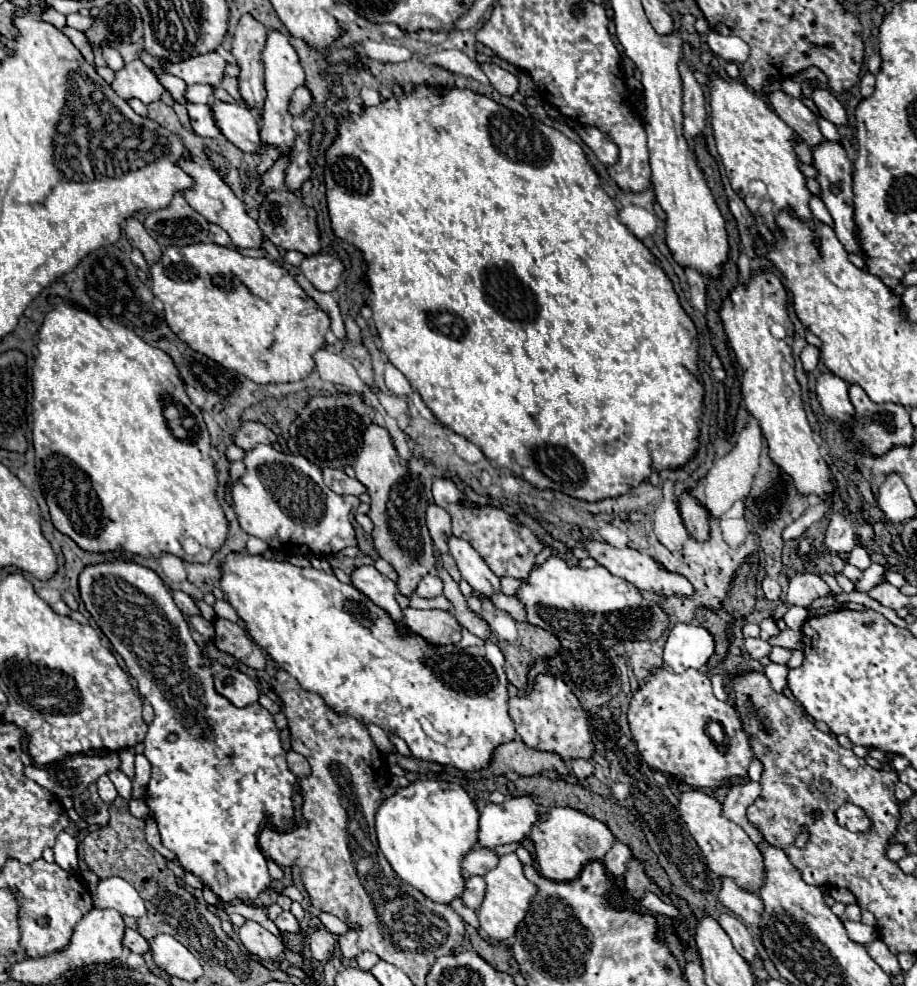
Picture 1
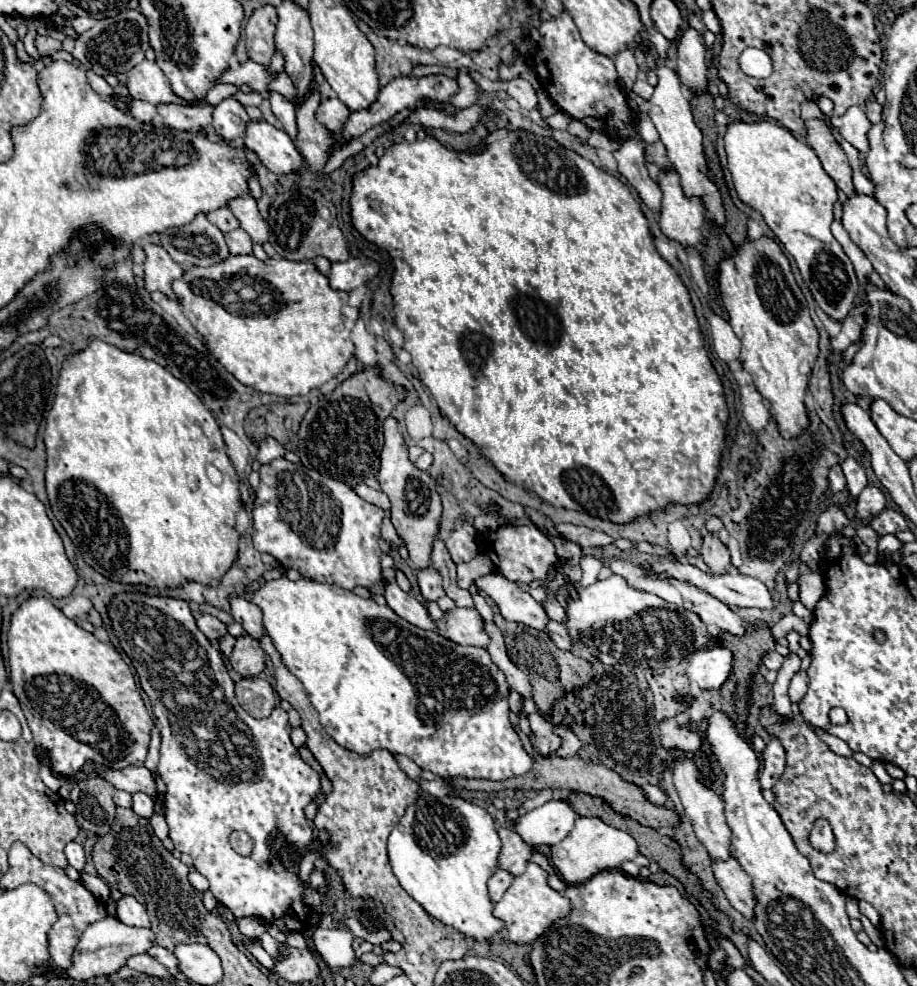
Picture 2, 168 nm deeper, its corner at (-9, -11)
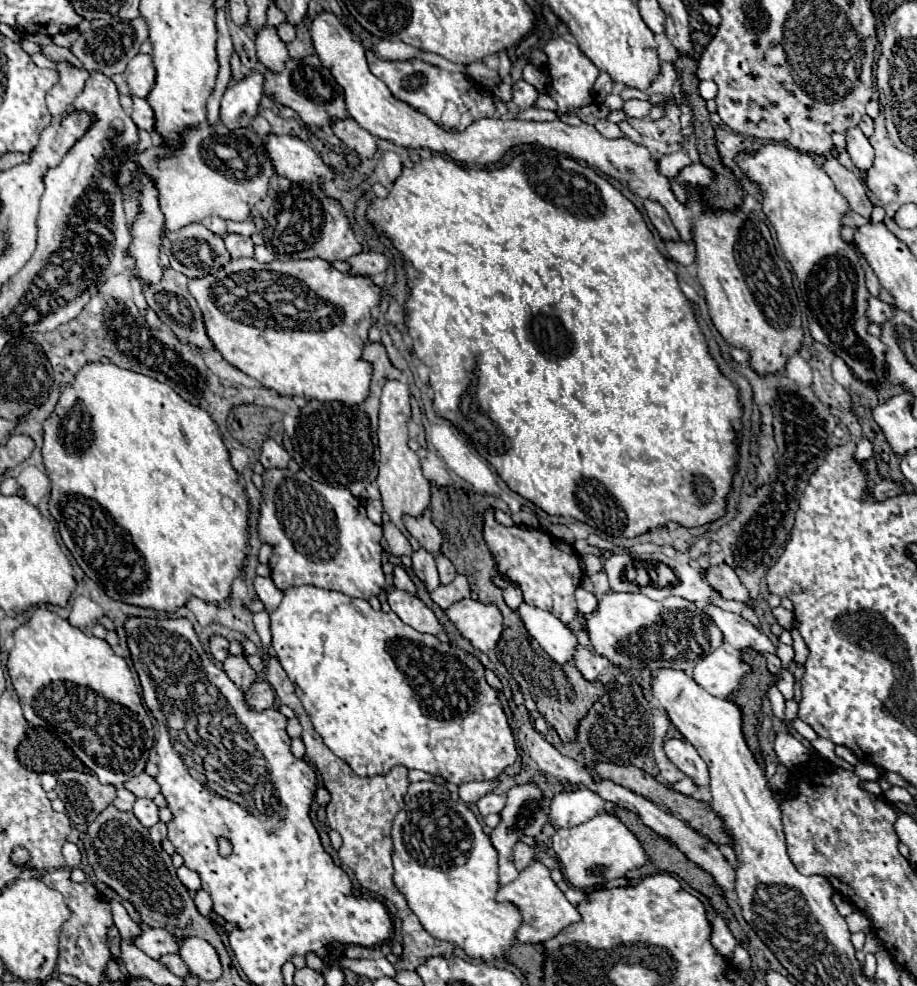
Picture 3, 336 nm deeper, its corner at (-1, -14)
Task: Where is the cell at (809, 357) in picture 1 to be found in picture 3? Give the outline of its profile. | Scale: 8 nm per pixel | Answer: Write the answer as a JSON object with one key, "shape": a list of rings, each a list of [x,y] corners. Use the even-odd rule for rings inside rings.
{"shape":[[[869,298],[869,310],[867,310],[867,318],[871,322],[885,322],[891,318],[891,312],[893,312],[893,306],[891,304],[885,304],[877,298]]]}

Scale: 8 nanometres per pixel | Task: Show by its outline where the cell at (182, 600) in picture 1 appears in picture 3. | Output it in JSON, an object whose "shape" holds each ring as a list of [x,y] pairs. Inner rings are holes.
{"shape":[[[213,636],[211,638],[211,654],[215,656],[217,664],[223,664],[223,660],[227,660],[227,656],[229,656],[229,642],[223,636]]]}

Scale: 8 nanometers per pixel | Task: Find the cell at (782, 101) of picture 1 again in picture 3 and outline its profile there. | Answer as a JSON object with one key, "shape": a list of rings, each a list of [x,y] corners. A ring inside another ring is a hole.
{"shape":[[[831,156],[825,158],[823,170],[835,182],[839,194],[851,204],[851,210],[857,212],[857,214],[861,214],[861,216],[865,216],[865,218],[869,218],[871,210],[873,210],[873,204],[871,204],[871,200],[865,194],[863,182],[851,170],[847,170],[845,166],[841,166],[839,160],[835,160]]]}

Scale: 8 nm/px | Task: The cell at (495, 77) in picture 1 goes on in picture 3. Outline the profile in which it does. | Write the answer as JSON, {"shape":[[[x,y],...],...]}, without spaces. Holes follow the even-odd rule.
{"shape":[[[525,80],[513,84],[513,102],[515,102],[521,110],[535,106],[537,96],[539,96],[539,92],[537,92],[531,84],[527,84]]]}

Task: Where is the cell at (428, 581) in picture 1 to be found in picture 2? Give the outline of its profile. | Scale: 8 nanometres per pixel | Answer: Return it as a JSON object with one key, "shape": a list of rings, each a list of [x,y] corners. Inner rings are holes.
{"shape":[[[433,567],[421,569],[417,573],[417,581],[419,581],[421,595],[427,601],[437,601],[437,599],[445,597],[445,591],[443,591],[443,585],[441,585],[441,577],[439,577],[439,573]]]}

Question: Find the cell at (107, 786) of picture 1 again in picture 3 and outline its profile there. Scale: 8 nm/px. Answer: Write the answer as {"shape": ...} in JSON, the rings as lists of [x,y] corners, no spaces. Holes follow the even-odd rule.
{"shape":[[[119,788],[117,790],[117,798],[113,800],[113,804],[119,808],[119,810],[131,810],[133,808],[133,804],[135,804],[135,794],[133,792],[129,792],[127,788]]]}

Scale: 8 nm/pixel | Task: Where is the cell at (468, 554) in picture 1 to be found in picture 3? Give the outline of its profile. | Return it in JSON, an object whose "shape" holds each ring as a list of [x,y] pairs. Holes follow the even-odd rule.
{"shape":[[[525,602],[517,608],[517,612],[519,612],[527,632],[541,644],[541,648],[555,662],[559,662],[559,664],[573,662],[579,642],[567,624],[563,624],[559,618],[551,616],[551,612],[529,606]]]}

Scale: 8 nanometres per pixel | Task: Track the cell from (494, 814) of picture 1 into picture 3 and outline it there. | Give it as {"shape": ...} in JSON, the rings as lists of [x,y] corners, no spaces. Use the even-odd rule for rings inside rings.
{"shape":[[[575,788],[557,794],[549,808],[549,820],[555,828],[571,828],[583,824],[603,812],[609,804],[589,788]]]}

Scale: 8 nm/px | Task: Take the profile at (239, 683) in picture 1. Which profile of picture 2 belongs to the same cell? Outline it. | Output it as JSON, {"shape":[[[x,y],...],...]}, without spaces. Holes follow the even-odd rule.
{"shape":[[[231,667],[229,675],[235,681],[235,695],[239,705],[255,719],[267,717],[275,707],[275,691],[261,677],[239,677]]]}

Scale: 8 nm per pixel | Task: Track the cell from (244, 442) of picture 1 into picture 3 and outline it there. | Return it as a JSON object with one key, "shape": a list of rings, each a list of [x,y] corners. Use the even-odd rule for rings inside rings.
{"shape":[[[265,440],[263,442],[259,462],[265,468],[287,468],[289,460],[291,460],[291,456],[285,452],[285,448],[281,444],[277,444],[275,440]]]}

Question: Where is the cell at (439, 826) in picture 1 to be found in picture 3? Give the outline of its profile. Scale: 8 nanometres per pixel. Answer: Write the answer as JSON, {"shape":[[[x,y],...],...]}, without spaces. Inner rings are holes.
{"shape":[[[419,796],[411,800],[393,820],[393,866],[395,866],[395,886],[407,898],[409,908],[415,912],[423,928],[439,938],[459,946],[469,958],[481,958],[485,962],[501,960],[515,942],[519,924],[523,922],[519,908],[515,904],[503,904],[495,900],[499,890],[497,876],[497,852],[483,832],[479,820],[469,810],[465,802],[441,800],[435,796]]]}

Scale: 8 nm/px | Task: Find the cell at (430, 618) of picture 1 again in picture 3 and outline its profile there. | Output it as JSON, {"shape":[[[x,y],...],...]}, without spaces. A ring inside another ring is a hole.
{"shape":[[[471,598],[461,600],[447,610],[447,616],[459,628],[459,632],[483,652],[493,650],[503,632],[503,614],[491,602],[485,604]]]}

